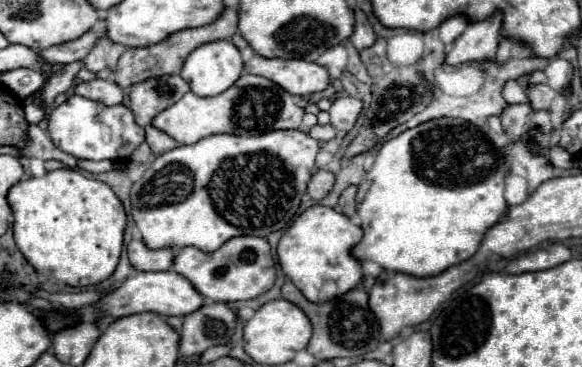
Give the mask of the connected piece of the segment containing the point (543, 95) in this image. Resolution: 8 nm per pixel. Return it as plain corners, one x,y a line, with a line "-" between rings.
533,85
533,87
527,87
527,97
529,97
529,103
531,103
531,109
533,111
539,111
539,109
551,109
551,103
553,99
557,97
559,93
555,89
551,89
549,85

